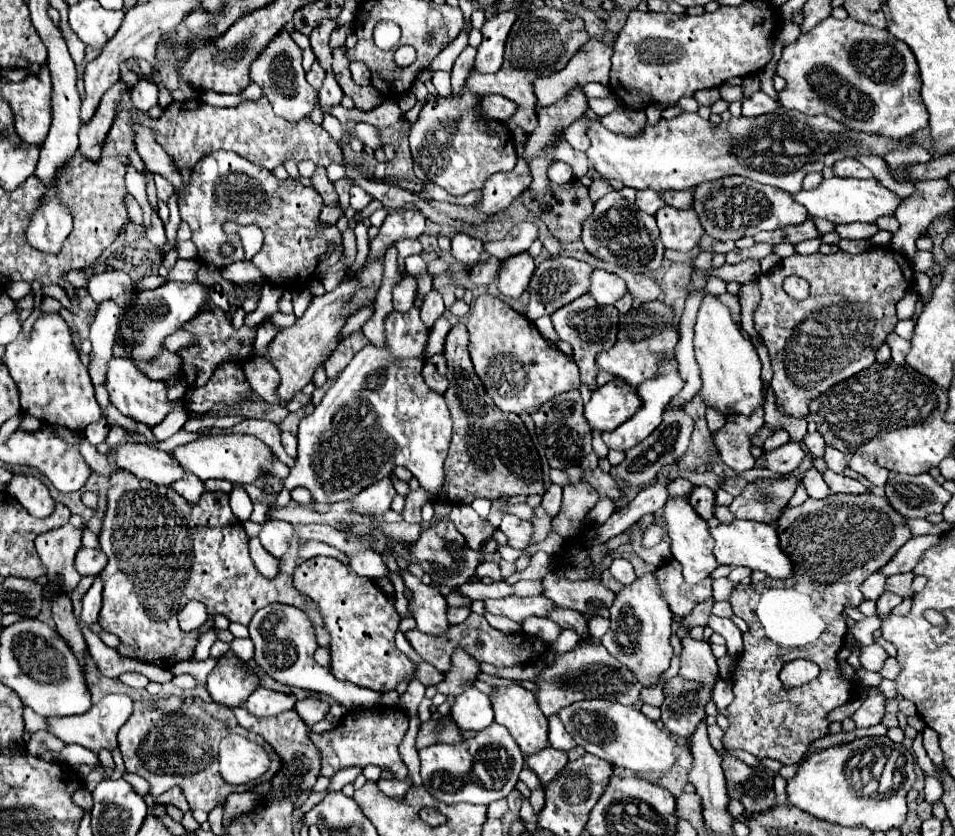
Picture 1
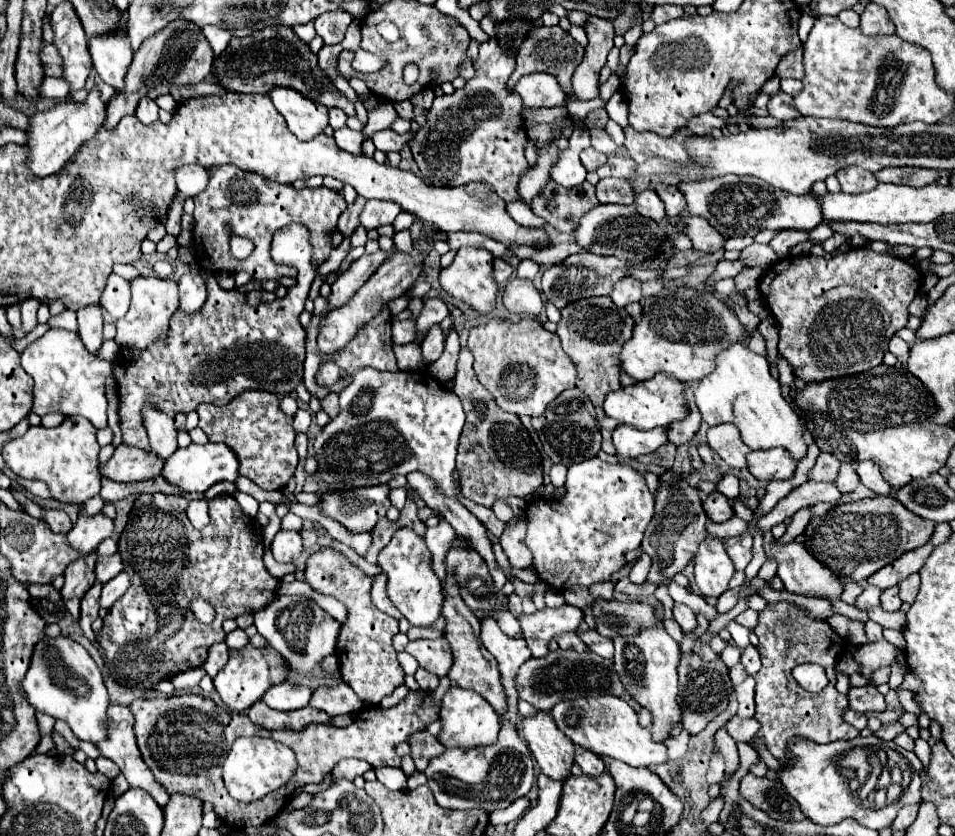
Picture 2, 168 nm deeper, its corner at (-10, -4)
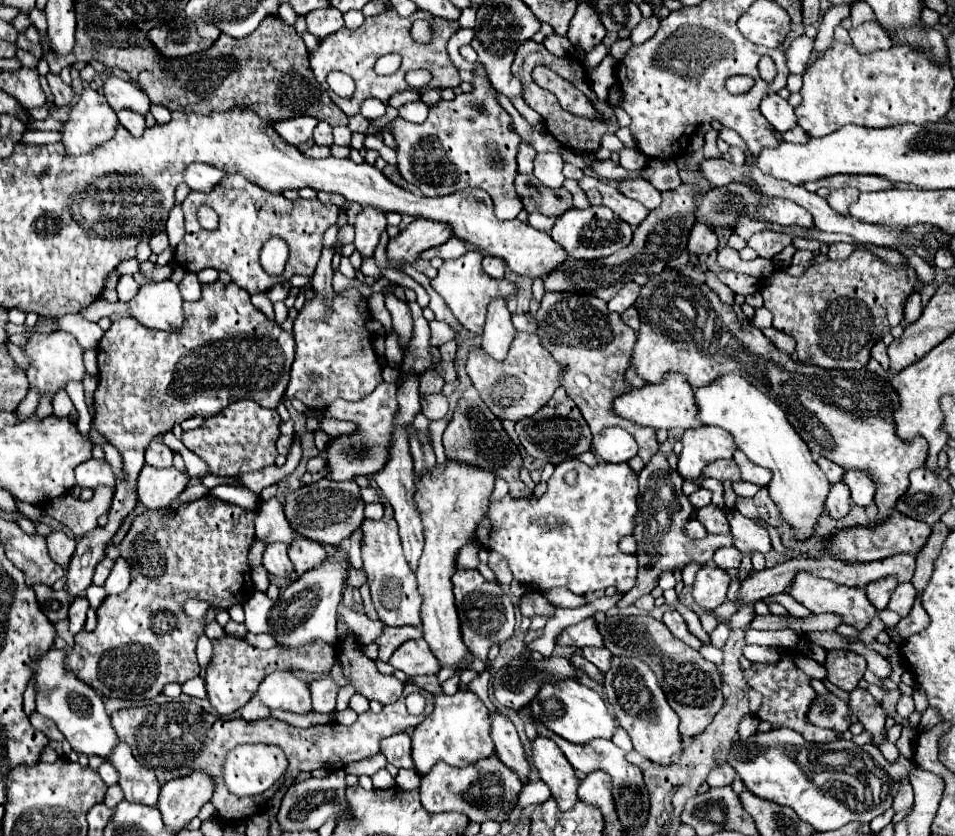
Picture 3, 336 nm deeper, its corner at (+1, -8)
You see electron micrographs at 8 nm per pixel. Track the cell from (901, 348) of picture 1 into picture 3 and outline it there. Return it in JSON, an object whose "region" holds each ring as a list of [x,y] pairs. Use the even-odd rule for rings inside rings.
{"region":[[[878,341],[874,347],[872,347],[872,357],[884,367],[884,369],[888,369],[888,365],[890,365],[890,359],[888,359],[888,353],[886,353],[886,345],[882,343],[882,341]]]}

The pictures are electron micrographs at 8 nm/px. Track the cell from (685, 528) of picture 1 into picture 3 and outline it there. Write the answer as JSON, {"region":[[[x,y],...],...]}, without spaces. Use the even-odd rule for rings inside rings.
{"region":[[[704,565],[696,573],[692,595],[698,605],[706,609],[716,609],[726,601],[726,591],[730,585],[730,575],[716,565]]]}

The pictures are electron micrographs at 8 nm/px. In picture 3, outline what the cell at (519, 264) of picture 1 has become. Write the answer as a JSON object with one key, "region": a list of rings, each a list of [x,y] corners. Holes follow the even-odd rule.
{"region":[[[496,299],[490,303],[480,347],[496,361],[502,361],[506,357],[510,341],[514,339],[516,333],[510,317],[512,315],[508,313],[504,299]]]}

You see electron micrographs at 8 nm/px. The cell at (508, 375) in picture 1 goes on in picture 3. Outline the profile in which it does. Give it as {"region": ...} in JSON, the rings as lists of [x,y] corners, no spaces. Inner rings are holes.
{"region":[[[516,333],[504,361],[494,361],[486,353],[482,353],[480,347],[472,347],[466,371],[488,409],[496,417],[508,421],[530,417],[530,413],[536,413],[542,405],[546,405],[552,393],[560,387],[560,365],[546,349],[542,349],[540,339],[532,333]]]}

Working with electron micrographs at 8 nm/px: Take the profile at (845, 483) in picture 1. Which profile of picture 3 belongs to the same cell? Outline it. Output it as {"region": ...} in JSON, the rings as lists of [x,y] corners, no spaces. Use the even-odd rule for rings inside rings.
{"region":[[[662,451],[654,453],[652,459],[644,465],[644,469],[638,475],[640,479],[640,493],[638,493],[638,515],[636,515],[636,529],[634,537],[638,541],[638,581],[634,589],[618,601],[618,607],[630,607],[634,605],[642,595],[648,595],[656,583],[660,571],[674,571],[682,569],[690,561],[698,561],[700,565],[706,565],[706,561],[712,559],[714,551],[718,547],[726,547],[734,543],[732,535],[706,535],[700,541],[690,539],[684,533],[686,525],[686,511],[694,511],[686,495],[682,493],[682,475],[678,469],[672,469],[666,461],[666,455]]]}

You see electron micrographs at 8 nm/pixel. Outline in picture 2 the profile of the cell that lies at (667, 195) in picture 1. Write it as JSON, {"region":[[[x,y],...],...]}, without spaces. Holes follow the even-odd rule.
{"region":[[[657,185],[655,187],[657,195],[661,197],[661,201],[665,203],[667,209],[667,219],[677,219],[679,215],[685,213],[685,195],[671,185]]]}

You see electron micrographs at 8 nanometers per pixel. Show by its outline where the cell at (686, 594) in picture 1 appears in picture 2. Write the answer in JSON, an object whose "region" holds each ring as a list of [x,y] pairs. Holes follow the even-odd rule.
{"region":[[[675,603],[673,605],[673,617],[675,621],[681,625],[683,633],[691,633],[697,627],[697,619],[695,619],[695,611],[683,603]]]}

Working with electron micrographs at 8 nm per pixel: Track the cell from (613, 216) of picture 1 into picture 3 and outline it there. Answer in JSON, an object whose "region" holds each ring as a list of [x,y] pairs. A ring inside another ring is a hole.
{"region":[[[600,205],[600,207],[590,207],[586,211],[580,209],[570,209],[566,213],[562,213],[556,219],[556,225],[550,231],[552,239],[556,243],[560,243],[564,247],[564,251],[568,253],[568,257],[572,259],[600,259],[600,257],[608,257],[612,253],[616,253],[618,249],[626,247],[632,239],[632,229],[630,225],[626,225],[624,221],[620,221],[612,209]]]}

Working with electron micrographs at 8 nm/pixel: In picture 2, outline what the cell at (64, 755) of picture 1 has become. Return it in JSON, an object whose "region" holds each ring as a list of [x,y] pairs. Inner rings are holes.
{"region":[[[97,757],[97,759],[95,759],[95,763],[97,763],[97,771],[99,771],[99,773],[107,775],[109,779],[115,779],[115,777],[117,777],[117,773],[119,773],[119,767],[117,767],[117,765],[115,765],[111,759]]]}

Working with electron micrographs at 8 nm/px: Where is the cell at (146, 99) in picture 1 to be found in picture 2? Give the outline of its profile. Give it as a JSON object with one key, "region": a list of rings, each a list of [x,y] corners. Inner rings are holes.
{"region":[[[141,99],[139,105],[137,105],[137,111],[135,111],[135,117],[137,117],[141,123],[149,125],[149,123],[153,123],[153,121],[159,119],[159,117],[157,117],[157,111],[159,111],[159,107],[157,107],[157,103],[155,103],[153,99]]]}

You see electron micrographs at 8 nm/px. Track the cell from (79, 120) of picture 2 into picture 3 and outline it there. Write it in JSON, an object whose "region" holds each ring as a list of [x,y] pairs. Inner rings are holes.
{"region":[[[84,89],[80,103],[70,109],[70,119],[62,133],[62,145],[70,155],[82,155],[114,137],[118,117],[106,97],[94,89]]]}

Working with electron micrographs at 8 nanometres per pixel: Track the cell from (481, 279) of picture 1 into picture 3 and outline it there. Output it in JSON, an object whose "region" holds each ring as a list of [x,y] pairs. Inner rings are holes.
{"region":[[[484,257],[484,261],[482,261],[482,267],[484,267],[484,271],[490,275],[490,277],[494,277],[494,279],[500,279],[500,277],[504,277],[504,269],[506,269],[506,263],[502,261],[502,259],[498,259],[498,257]]]}

